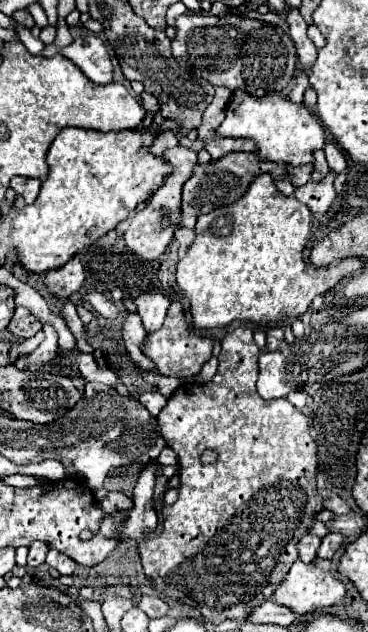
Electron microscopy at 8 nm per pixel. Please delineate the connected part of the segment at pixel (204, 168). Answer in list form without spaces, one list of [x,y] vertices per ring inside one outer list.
[[[230,153],[214,163],[206,163],[206,165],[196,165],[192,177],[184,183],[184,193],[182,193],[182,227],[194,229],[196,225],[196,217],[202,213],[210,213],[218,207],[224,205],[232,205],[234,201],[238,201],[250,187],[250,183],[262,175],[262,173],[270,173],[274,175],[274,183],[278,187],[278,191],[282,195],[292,195],[294,185],[290,183],[288,175],[286,175],[286,167],[278,165],[278,163],[268,163],[268,161],[260,161],[256,157],[256,153]]]

